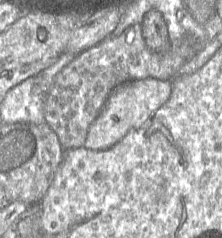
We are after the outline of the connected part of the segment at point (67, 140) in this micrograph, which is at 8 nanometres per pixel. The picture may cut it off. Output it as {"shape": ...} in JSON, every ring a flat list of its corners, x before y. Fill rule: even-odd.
{"shape":[[133,24,117,36,109,35,98,45,77,54,54,78,44,100,46,123,57,135,64,150,84,147,88,129,101,112,109,94,118,85,138,79,157,78,172,81,180,67,194,54,193,40,185,40,179,47,164,52,152,51,145,43,141,24]]}

